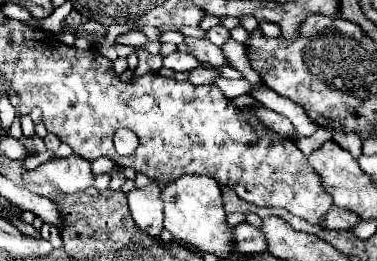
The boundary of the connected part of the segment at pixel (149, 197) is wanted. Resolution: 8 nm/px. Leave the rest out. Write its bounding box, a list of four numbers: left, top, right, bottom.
[128,182,164,238]

